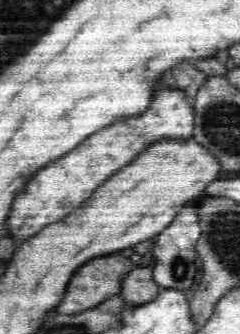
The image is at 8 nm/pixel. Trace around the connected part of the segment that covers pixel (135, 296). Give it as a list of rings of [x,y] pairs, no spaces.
[[[148,257],[144,264],[135,266],[121,284],[119,296],[128,306],[139,306],[155,300],[162,289],[153,278],[155,259]]]

